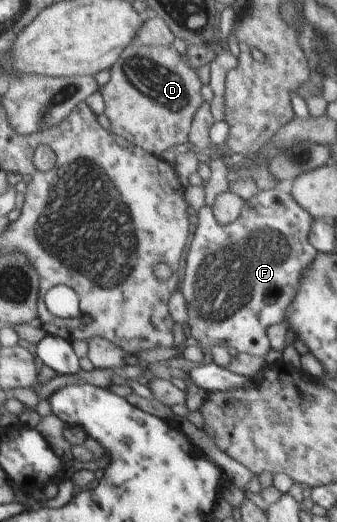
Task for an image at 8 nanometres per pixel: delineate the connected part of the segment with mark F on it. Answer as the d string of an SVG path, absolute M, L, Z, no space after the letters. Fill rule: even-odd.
M276 187L259 191L246 200L240 215L232 223L221 224L206 204L199 209L197 218L186 255L184 281L178 288L186 302L191 341L198 343L206 353L220 345L236 353L264 357L270 350L266 328L282 322L287 307L295 298L303 271L317 256L317 249L309 242L312 217L288 191Z

